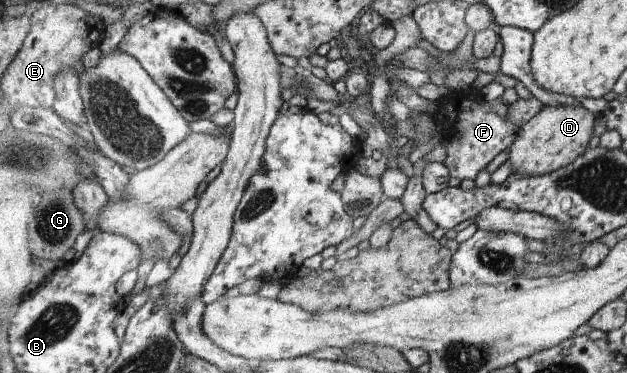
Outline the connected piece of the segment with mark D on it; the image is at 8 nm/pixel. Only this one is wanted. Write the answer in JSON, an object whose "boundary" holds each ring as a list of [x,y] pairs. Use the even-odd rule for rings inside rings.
{"boundary":[[[587,102],[567,107],[545,105],[539,114],[520,127],[516,141],[510,146],[508,159],[512,172],[521,172],[524,176],[543,176],[573,164],[589,149],[587,146],[594,137],[597,117],[597,111]]]}

